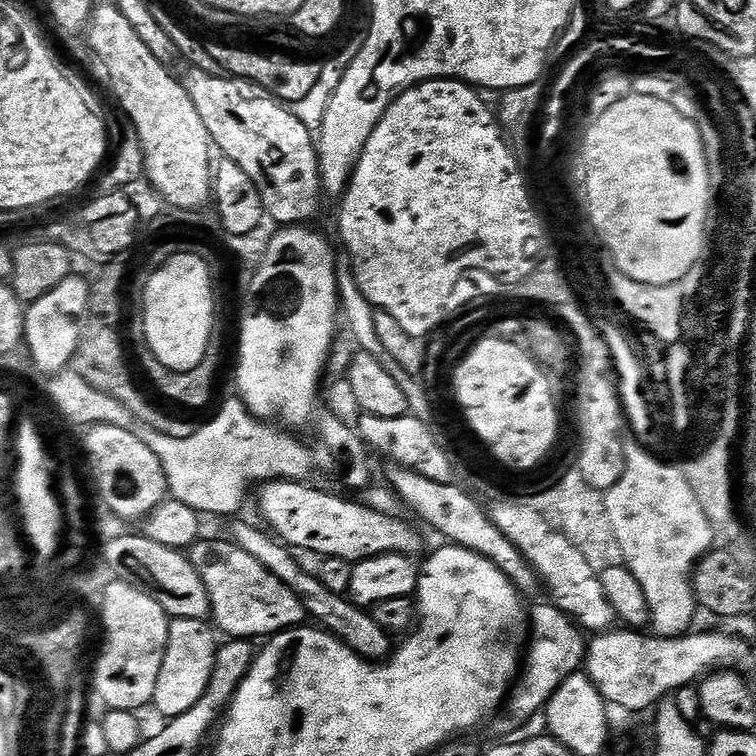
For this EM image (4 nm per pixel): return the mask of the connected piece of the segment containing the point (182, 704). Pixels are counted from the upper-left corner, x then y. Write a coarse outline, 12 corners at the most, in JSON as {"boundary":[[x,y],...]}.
{"boundary":[[173,619],[151,707],[186,714],[206,694],[218,632]]}

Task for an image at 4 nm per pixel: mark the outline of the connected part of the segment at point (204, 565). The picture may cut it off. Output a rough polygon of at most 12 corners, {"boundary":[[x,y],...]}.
{"boundary":[[231,539],[190,559],[225,637],[305,623],[304,603]]}

